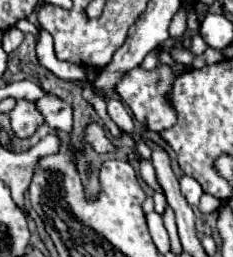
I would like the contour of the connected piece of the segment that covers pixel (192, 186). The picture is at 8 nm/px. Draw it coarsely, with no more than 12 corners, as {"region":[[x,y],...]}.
{"region":[[187,175],[179,179],[181,193],[191,207],[199,205],[201,185]]}

